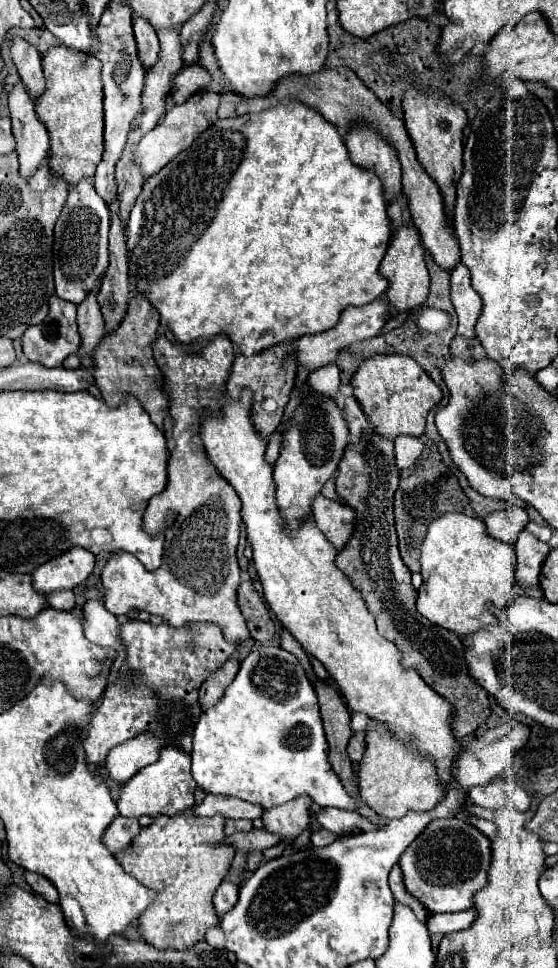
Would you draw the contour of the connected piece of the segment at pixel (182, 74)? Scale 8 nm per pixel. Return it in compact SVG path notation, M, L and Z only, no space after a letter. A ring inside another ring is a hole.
M201 64L185 66L177 72L173 86L171 86L171 98L175 104L183 104L187 98L191 98L195 92L207 88L211 82L211 74L201 68Z

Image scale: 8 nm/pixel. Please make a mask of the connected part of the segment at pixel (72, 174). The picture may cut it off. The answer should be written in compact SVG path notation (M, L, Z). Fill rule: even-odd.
M57 46L43 56L43 72L47 88L43 96L37 98L35 112L51 138L51 176L61 178L69 188L75 188L79 180L93 178L103 154L101 62L95 56L83 56L83 52Z

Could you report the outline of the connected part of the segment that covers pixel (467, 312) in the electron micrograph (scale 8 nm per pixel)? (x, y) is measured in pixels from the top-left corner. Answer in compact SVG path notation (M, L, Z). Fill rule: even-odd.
M457 264L451 274L451 300L459 318L457 334L463 338L475 338L475 322L481 314L483 302L471 288L471 274L463 264Z

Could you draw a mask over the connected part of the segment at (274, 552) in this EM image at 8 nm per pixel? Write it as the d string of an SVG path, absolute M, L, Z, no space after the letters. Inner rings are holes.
M243 390L243 396L239 402L227 398L227 404L223 408L223 416L207 416L201 424L201 440L205 444L209 460L215 464L219 474L237 490L241 502L243 502L243 522L247 526L247 538L253 546L253 562L259 574L259 580L263 584L263 594L271 610L275 612L277 620L301 642L301 646L307 650L307 654L315 656L329 674L337 680L341 694L347 700L347 706L351 712L363 712L371 720L383 724L389 732L393 732L399 740L405 740L407 746L421 756L431 758L431 762L437 768L439 784L445 788L459 788L459 784L453 778L453 766L455 758L459 756L463 744L453 736L453 708L451 704L439 696L435 690L431 690L425 680L419 676L415 668L403 668L401 664L401 652L397 646L383 636L379 636L375 628L373 616L367 612L365 600L355 592L353 584L343 576L343 572L335 566L337 550L329 540L325 540L323 532L311 522L303 522L299 530L287 530L283 516L279 516L277 504L275 504L275 482L273 482L273 466L265 462L265 440L255 432L251 418L251 392Z

